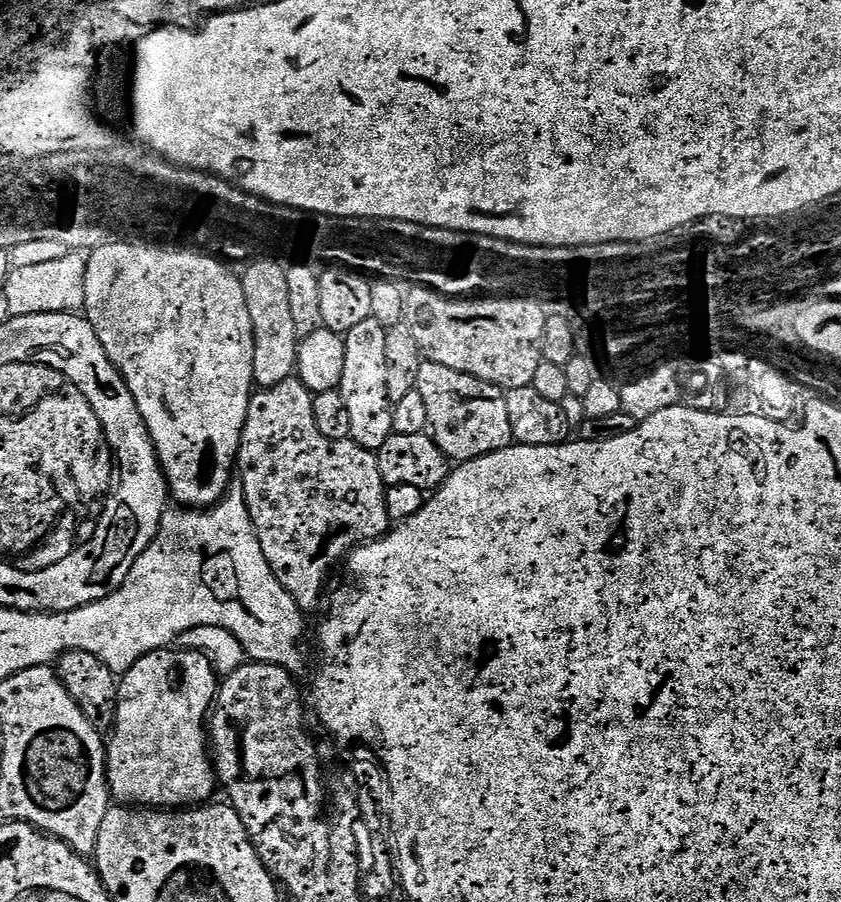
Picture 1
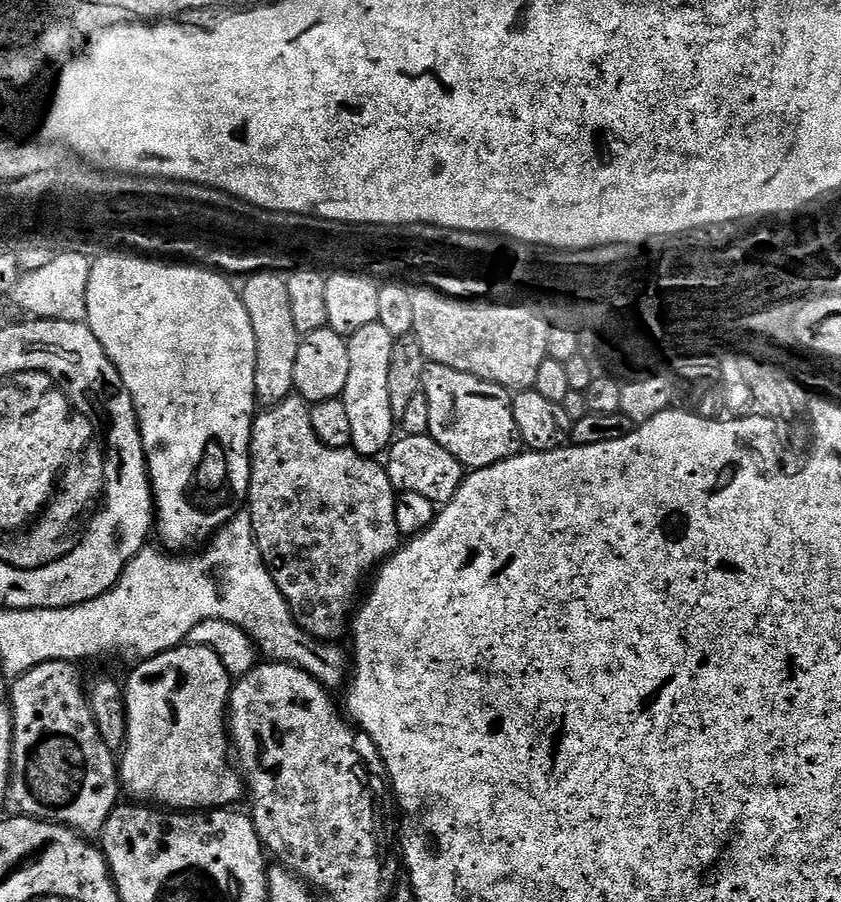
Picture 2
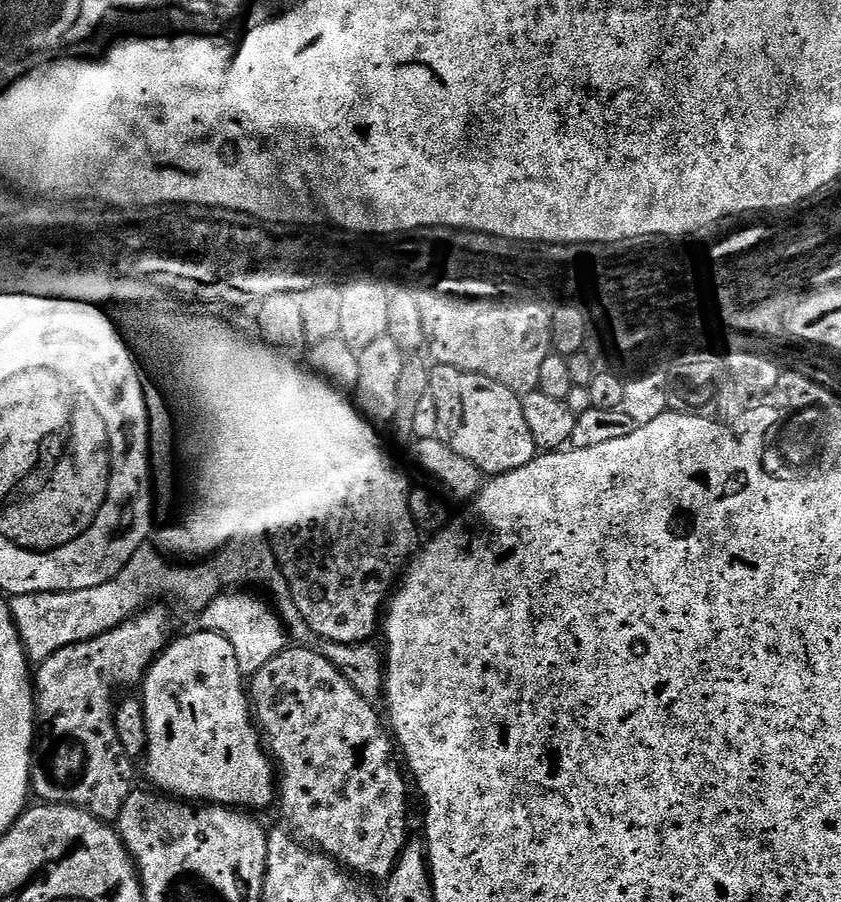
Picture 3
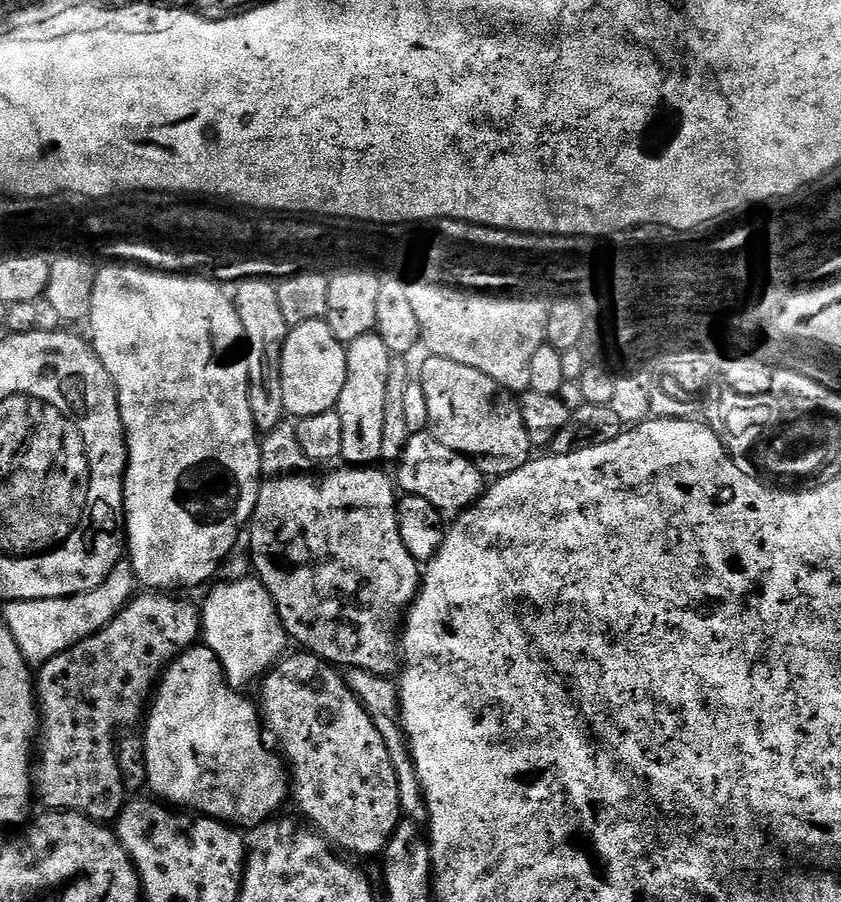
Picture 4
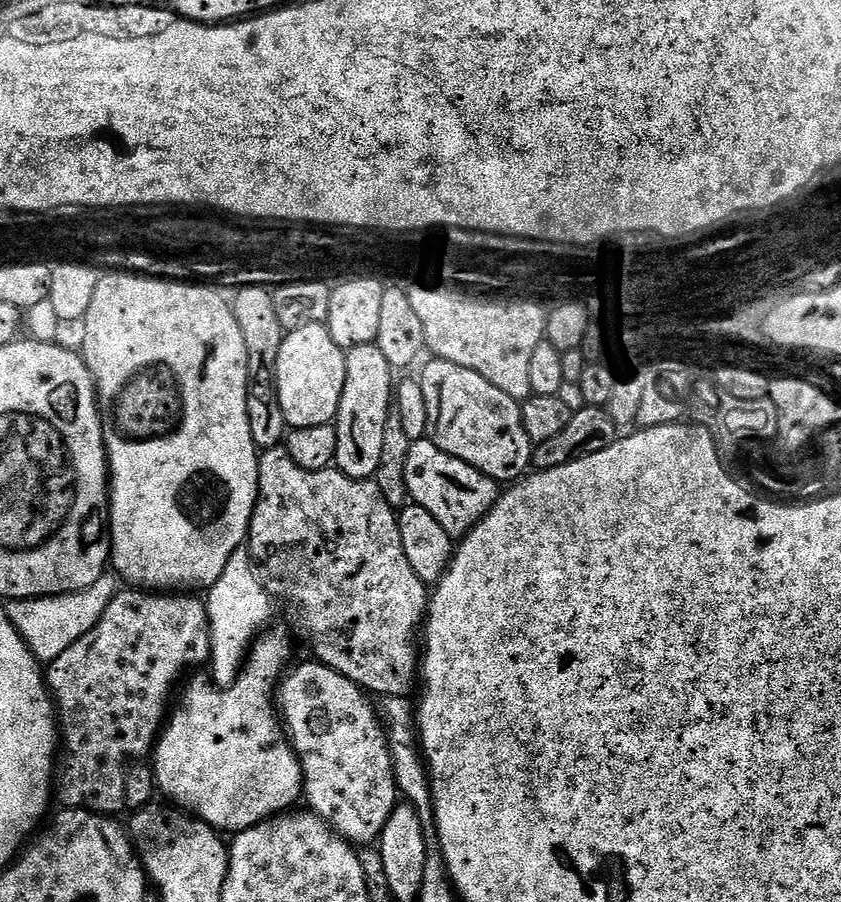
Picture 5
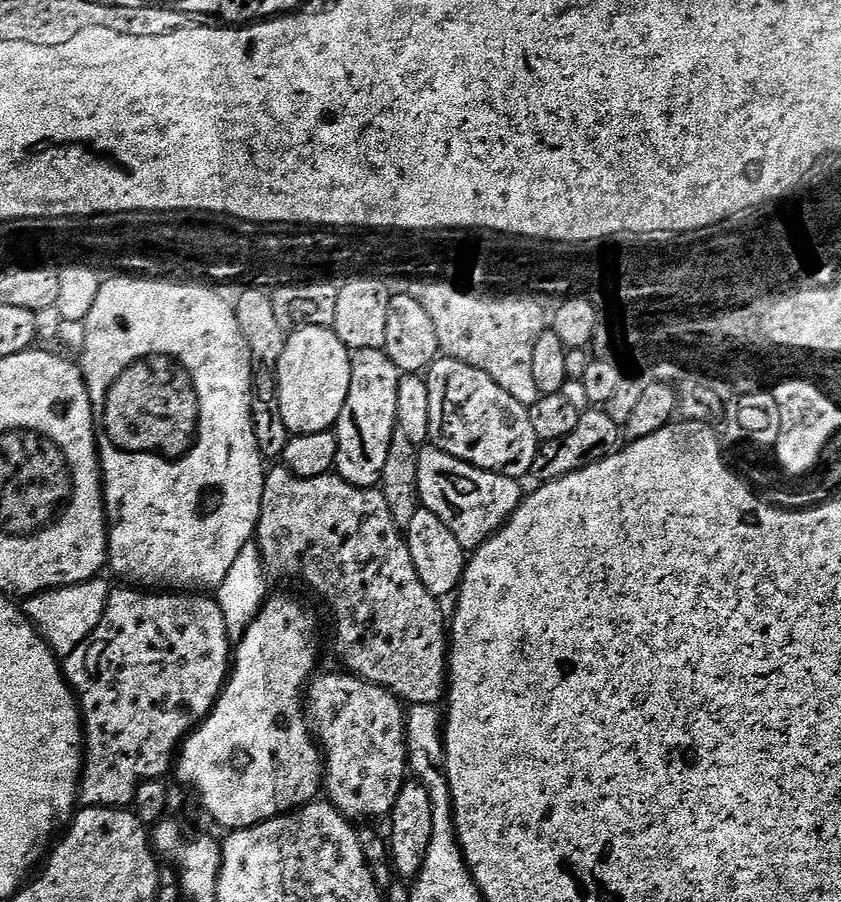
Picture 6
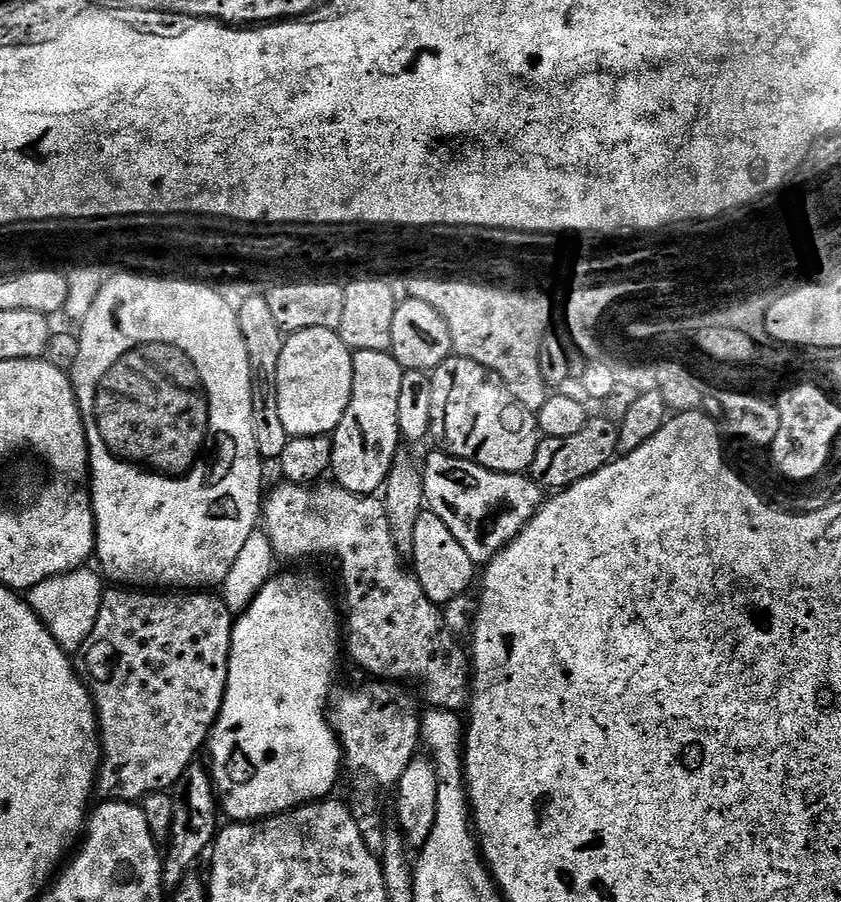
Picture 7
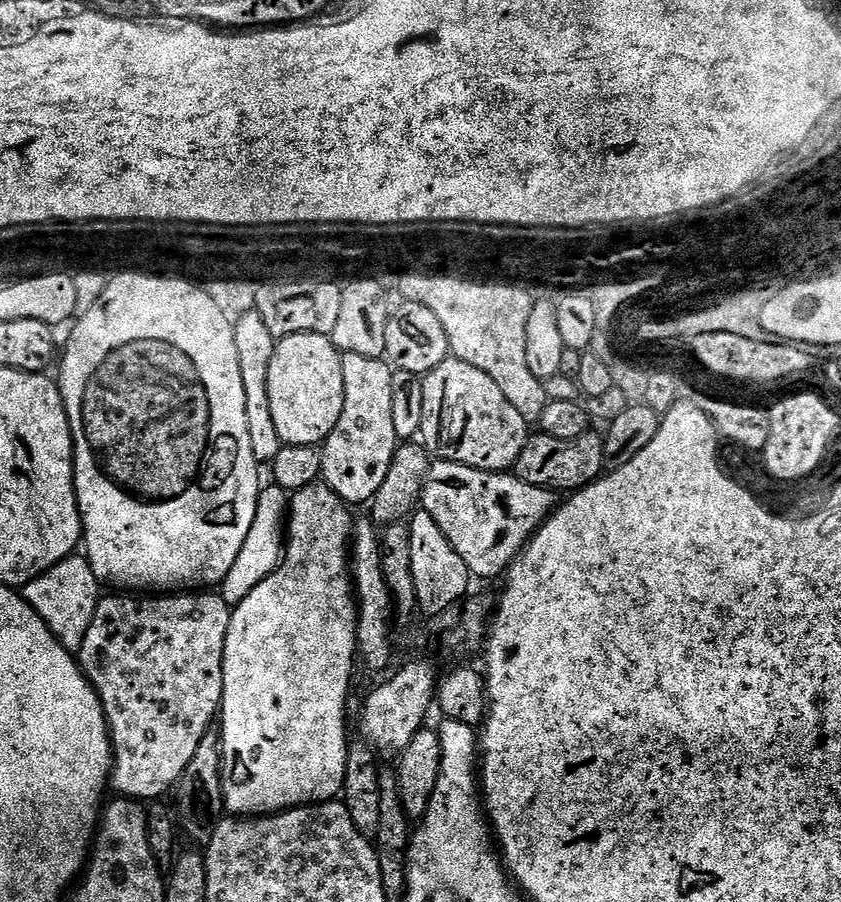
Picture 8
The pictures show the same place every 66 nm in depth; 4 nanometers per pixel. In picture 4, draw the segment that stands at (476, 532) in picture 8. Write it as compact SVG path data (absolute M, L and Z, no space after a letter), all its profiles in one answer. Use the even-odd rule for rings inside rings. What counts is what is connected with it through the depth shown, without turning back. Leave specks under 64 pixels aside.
M428 430L410 436L404 455L398 461L398 468L399 487L409 496L426 498L426 502L430 502L430 506L437 508L445 518L471 509L486 491L484 473L479 472L475 464L462 454L450 450L450 446L442 446L442 442L438 442Z

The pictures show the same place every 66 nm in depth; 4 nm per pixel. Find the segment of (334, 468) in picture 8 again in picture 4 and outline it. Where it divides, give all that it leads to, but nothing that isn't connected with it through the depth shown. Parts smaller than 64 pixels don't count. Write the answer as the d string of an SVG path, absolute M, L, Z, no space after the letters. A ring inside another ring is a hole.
M375 331L347 345L346 386L338 411L342 418L342 460L348 466L372 466L381 459L383 419L386 415L387 378L393 354Z

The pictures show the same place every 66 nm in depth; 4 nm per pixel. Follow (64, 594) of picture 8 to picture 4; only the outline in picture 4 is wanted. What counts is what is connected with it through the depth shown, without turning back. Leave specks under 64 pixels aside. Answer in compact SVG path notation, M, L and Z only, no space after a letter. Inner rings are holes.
M121 562L98 586L89 592L53 600L10 600L3 605L2 619L8 623L10 634L20 647L29 665L42 666L50 658L70 650L78 642L102 631L115 616L137 595L138 581L132 565Z

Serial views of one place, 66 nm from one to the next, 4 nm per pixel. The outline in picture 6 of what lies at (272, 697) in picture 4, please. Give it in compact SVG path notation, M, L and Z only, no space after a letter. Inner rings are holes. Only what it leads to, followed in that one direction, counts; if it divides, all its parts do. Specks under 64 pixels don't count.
M328 672L325 676L317 675L315 679L309 683L306 689L306 719L310 725L311 731L314 733L315 739L318 741L319 747L322 749L326 759L322 764L322 780L326 785L327 799L343 816L347 816L353 822L368 822L371 816L387 817L391 813L394 802L398 798L398 794L402 790L402 786L406 783L406 775L404 776L404 767L409 767L408 745L406 743L406 712L403 707L398 706L396 695L388 692L382 686L372 684L368 680L361 680L359 676L351 674L343 674L339 676L336 672Z

